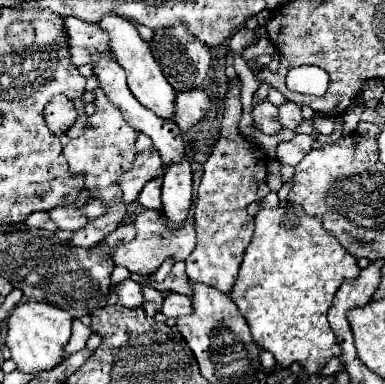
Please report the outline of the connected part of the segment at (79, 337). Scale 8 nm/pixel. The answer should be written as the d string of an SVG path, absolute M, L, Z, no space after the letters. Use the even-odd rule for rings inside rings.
M75 319L75 321L73 321L71 339L69 339L69 343L65 345L65 349L63 349L63 361L69 359L69 357L71 357L73 353L77 353L79 349L83 349L85 343L87 343L87 339L89 339L89 335L91 335L91 329L85 327L83 323L79 323L79 321Z

